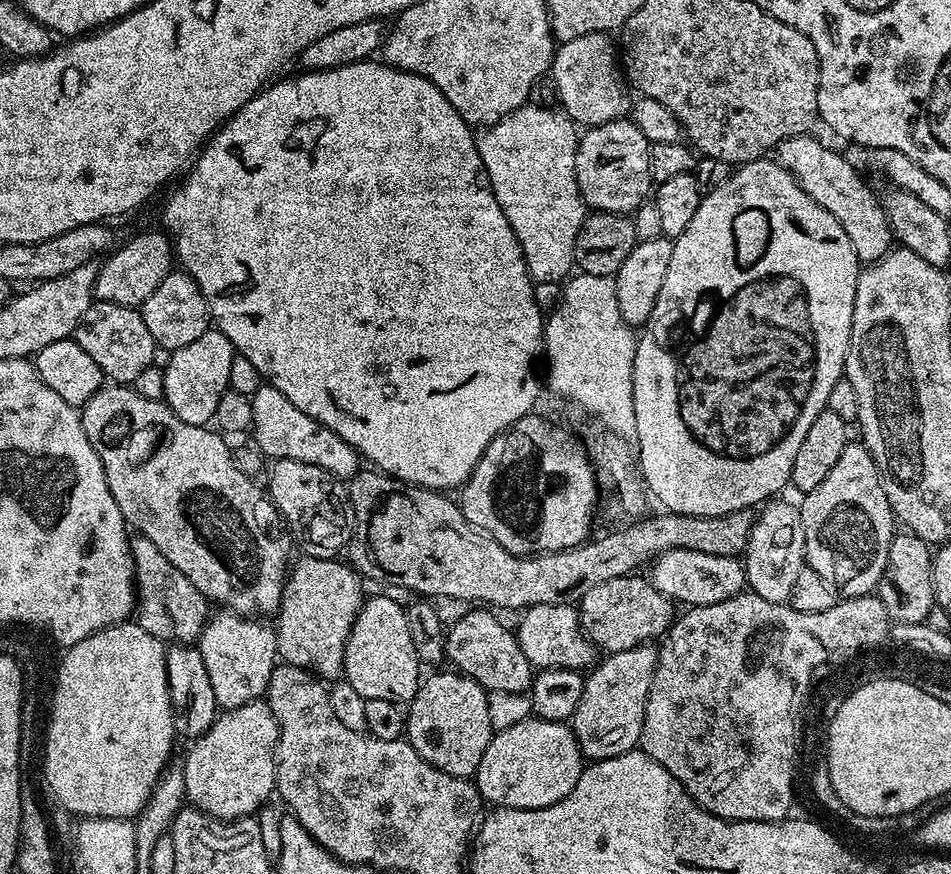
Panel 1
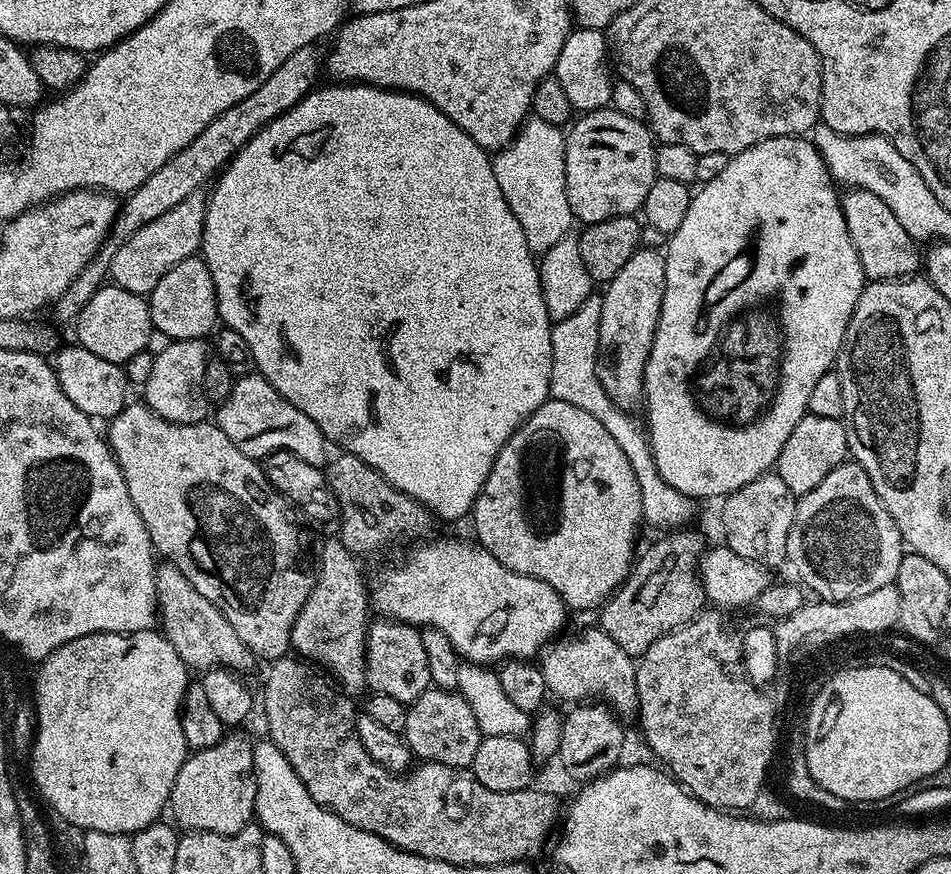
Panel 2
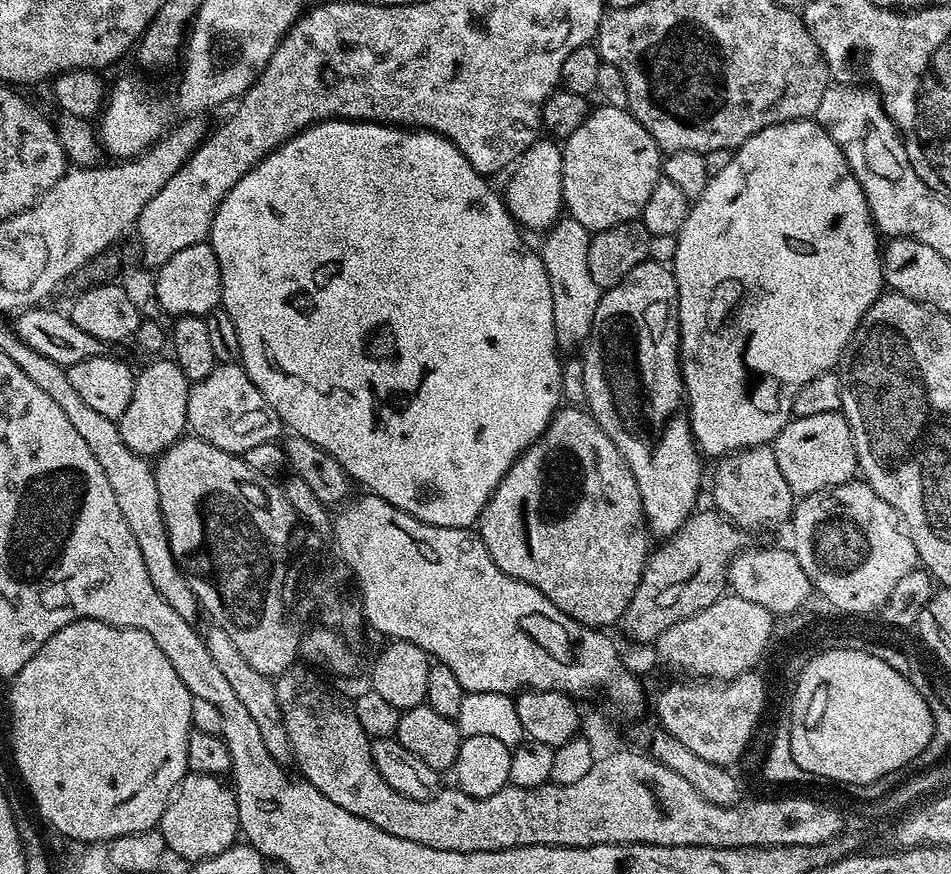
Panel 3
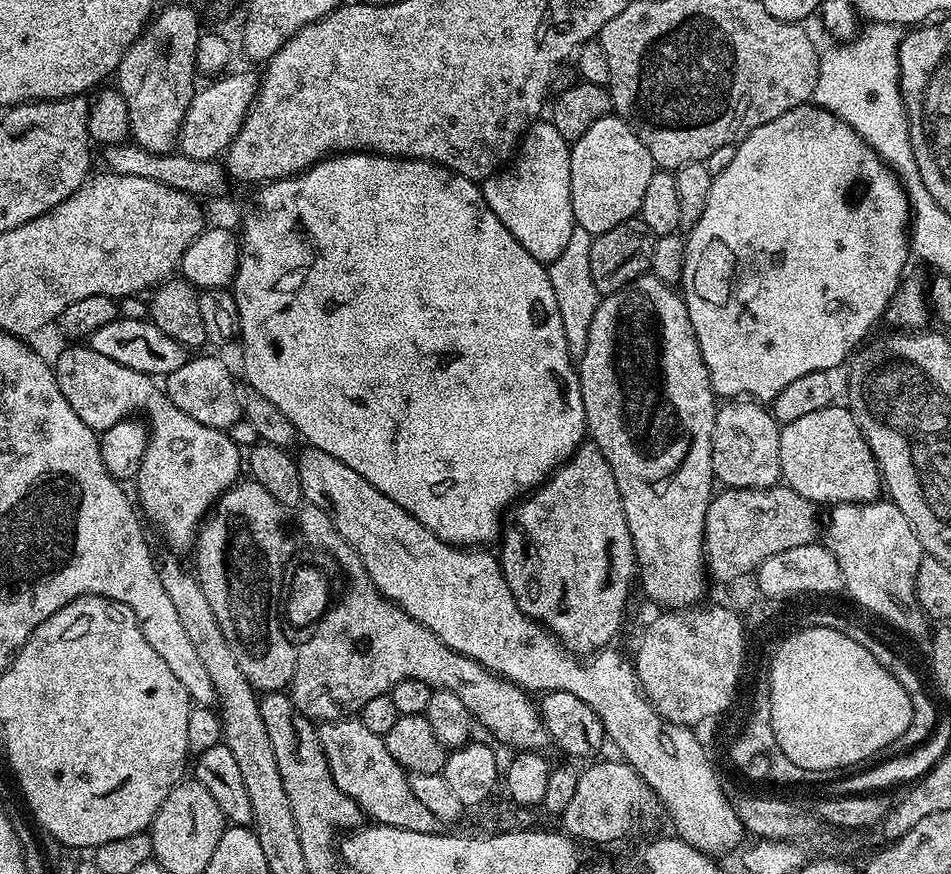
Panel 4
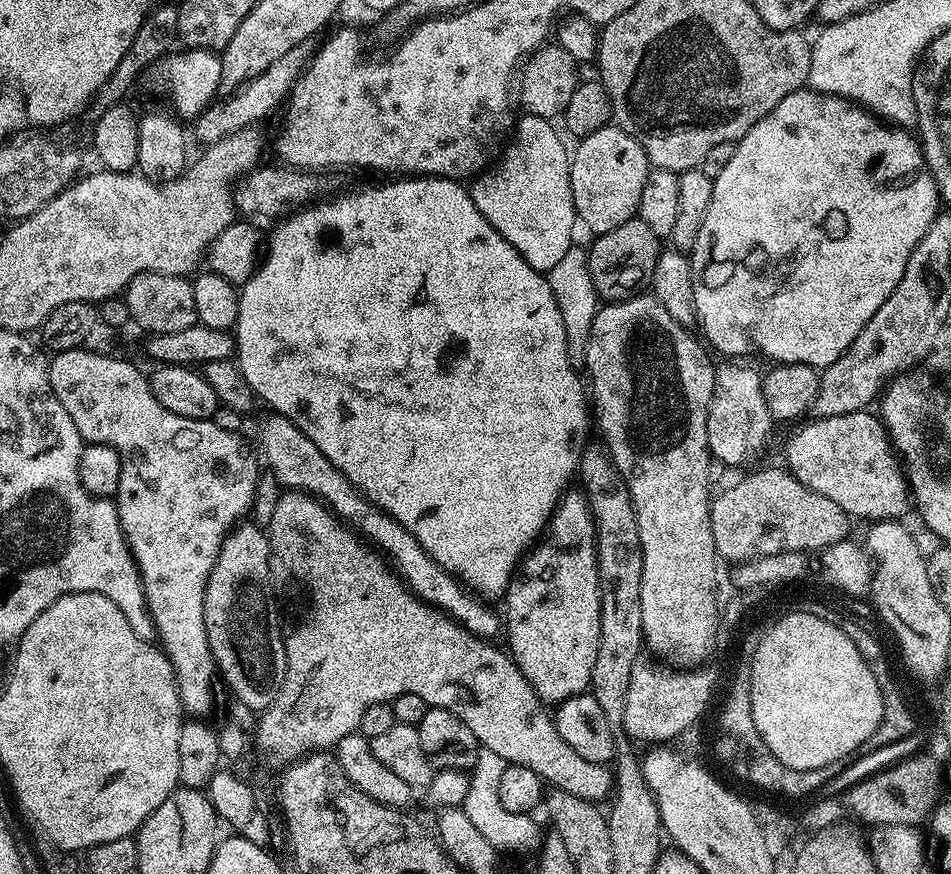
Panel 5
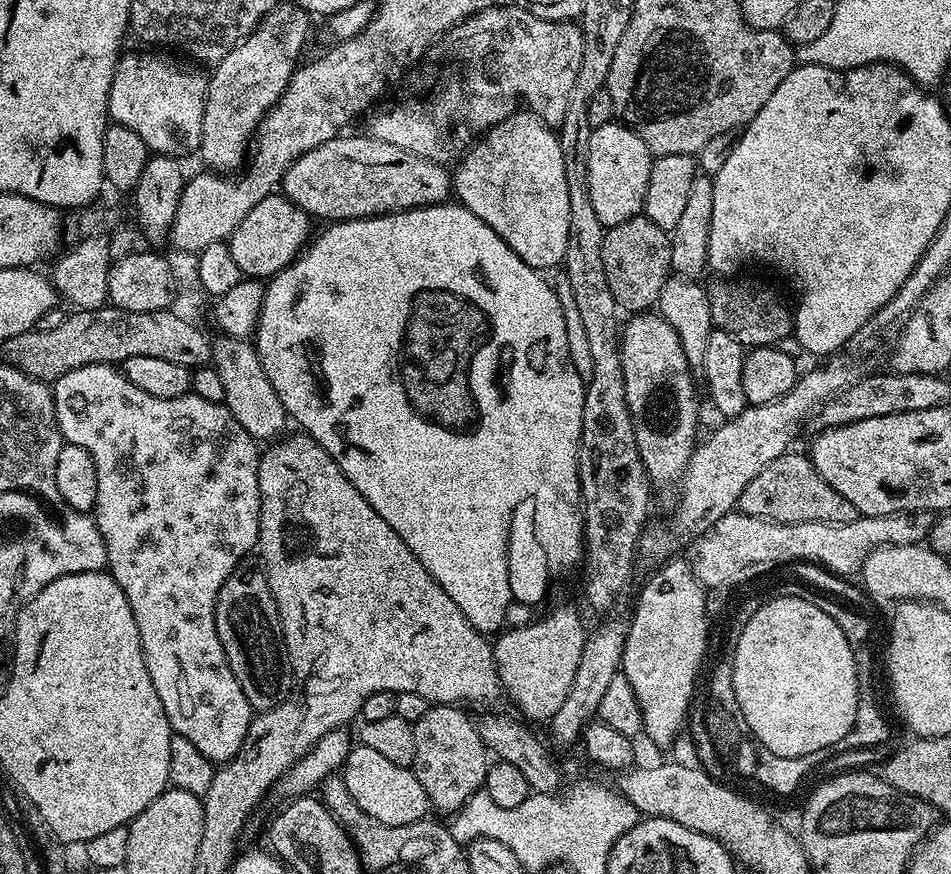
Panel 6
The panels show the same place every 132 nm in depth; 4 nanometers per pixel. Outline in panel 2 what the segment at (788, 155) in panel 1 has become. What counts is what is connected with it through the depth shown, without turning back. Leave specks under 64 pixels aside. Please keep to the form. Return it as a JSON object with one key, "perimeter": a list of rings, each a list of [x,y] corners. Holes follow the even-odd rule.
{"perimeter":[[[853,188],[843,193],[840,208],[846,218],[846,226],[850,238],[854,242],[854,250],[862,262],[862,270],[869,281],[898,280],[919,273],[922,268],[922,252],[917,241],[912,239],[906,230],[902,230],[902,222],[894,218],[890,206],[878,198],[878,194],[870,194],[870,190]]]}

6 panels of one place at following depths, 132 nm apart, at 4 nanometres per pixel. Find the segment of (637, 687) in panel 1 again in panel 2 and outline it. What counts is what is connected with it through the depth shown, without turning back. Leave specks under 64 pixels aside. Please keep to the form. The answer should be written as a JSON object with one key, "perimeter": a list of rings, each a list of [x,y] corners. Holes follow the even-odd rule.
{"perimeter":[[[584,702],[573,708],[576,709],[564,716],[558,764],[564,767],[564,772],[570,779],[588,782],[605,772],[611,772],[621,763],[624,728],[620,724],[623,723],[611,708],[600,702]]]}

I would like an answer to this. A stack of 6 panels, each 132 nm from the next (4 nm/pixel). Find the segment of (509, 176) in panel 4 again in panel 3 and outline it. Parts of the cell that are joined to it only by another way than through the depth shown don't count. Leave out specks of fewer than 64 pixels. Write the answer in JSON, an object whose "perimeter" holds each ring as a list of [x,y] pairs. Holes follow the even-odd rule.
{"perimeter":[[[537,138],[511,169],[512,177],[508,185],[502,188],[502,199],[508,205],[508,213],[516,223],[528,228],[547,230],[561,219],[564,208],[562,194],[562,158],[561,145],[552,138]],[[528,227],[528,228],[527,228]]]}

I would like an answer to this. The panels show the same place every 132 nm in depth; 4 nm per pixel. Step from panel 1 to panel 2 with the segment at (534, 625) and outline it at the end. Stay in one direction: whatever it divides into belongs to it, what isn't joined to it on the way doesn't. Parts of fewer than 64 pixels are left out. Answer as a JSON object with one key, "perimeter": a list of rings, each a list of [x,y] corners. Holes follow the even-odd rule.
{"perimeter":[[[599,626],[588,628],[577,636],[568,636],[549,643],[539,653],[538,667],[546,682],[549,693],[560,700],[572,702],[603,702],[616,713],[617,717],[635,717],[640,703],[636,697],[637,661],[614,642],[614,638],[605,636]]]}

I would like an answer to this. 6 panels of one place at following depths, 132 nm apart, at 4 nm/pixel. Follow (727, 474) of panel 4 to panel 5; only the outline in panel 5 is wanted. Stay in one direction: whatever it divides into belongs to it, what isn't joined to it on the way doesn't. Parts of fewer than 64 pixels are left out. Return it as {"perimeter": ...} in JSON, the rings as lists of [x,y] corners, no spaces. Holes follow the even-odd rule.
{"perimeter":[[[740,362],[715,365],[712,401],[708,407],[708,451],[726,464],[742,461],[759,446],[768,430],[770,413],[761,394],[760,381],[750,369]]]}

